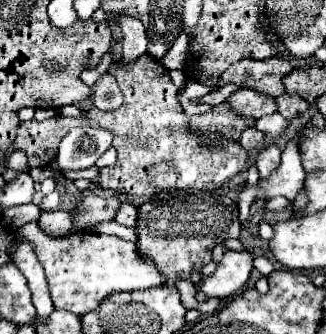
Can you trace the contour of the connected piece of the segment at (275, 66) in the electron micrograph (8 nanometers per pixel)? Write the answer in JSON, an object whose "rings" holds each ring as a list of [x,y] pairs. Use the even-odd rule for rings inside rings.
{"rings":[[[268,58],[268,60],[242,60],[230,66],[222,76],[220,82],[216,82],[214,90],[224,84],[236,84],[240,88],[252,88],[260,94],[268,96],[280,96],[284,94],[284,88],[280,84],[282,76],[292,70],[290,60],[284,58]]]}

